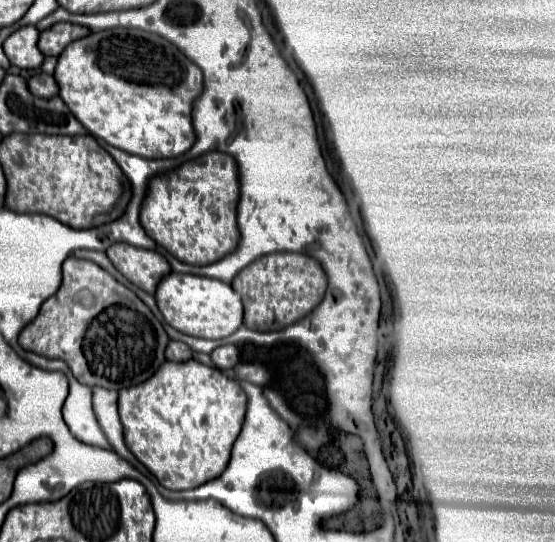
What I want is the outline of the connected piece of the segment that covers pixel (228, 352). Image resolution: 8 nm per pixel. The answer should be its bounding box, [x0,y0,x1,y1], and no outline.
[210,345,238,369]

